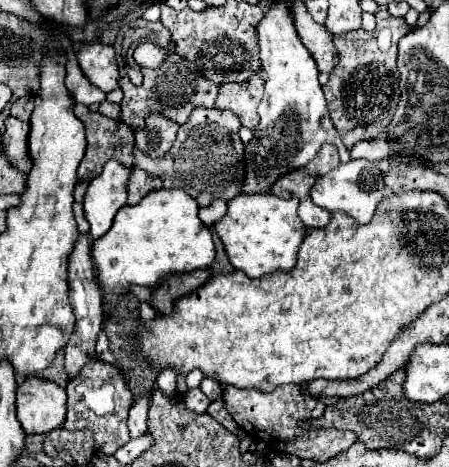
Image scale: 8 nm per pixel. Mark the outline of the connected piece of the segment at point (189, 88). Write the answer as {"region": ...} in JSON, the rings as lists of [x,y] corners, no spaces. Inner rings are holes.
{"region":[[[144,19],[144,27],[151,29],[153,33],[149,35],[149,39],[154,40],[153,42],[160,45],[162,49],[166,49],[168,57],[164,59],[164,63],[162,63],[160,69],[148,69],[142,85],[134,85],[127,74],[124,74],[126,76],[122,76],[120,72],[121,79],[119,80],[119,85],[120,89],[124,91],[124,99],[120,103],[122,121],[130,129],[140,131],[144,127],[148,115],[164,113],[164,107],[160,103],[170,103],[170,119],[174,123],[184,123],[194,107],[214,107],[216,95],[220,91],[220,85],[214,83],[214,81],[210,81],[210,79],[206,79],[206,77],[200,77],[198,71],[194,69],[194,65],[188,59],[184,59],[184,57],[180,57],[176,53],[176,47],[172,43],[170,31],[164,29],[160,21],[152,23]]]}

